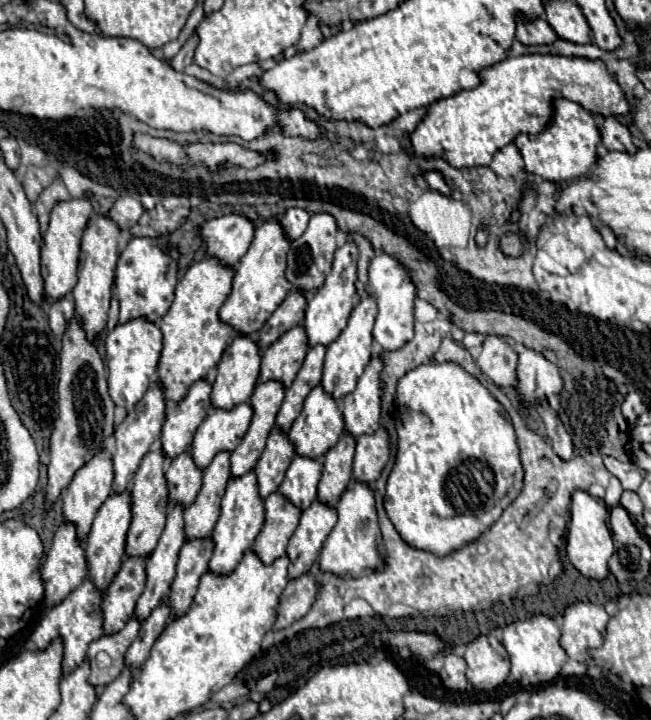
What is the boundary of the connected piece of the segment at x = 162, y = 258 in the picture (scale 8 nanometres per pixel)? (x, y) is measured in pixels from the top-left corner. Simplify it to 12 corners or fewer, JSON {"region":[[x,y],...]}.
{"region":[[132,238],[116,266],[120,324],[156,322],[178,282],[168,238]]}

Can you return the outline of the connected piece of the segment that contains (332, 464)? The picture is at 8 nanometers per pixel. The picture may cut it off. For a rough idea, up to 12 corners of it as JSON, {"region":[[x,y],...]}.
{"region":[[344,434],[322,458],[318,500],[334,506],[352,480],[356,440]]}

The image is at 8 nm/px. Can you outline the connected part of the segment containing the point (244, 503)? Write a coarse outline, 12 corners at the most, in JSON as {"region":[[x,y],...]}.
{"region":[[256,474],[226,486],[212,574],[230,574],[264,526]]}

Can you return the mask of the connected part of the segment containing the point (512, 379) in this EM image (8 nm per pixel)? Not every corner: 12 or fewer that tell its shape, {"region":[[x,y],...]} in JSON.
{"region":[[484,340],[476,366],[496,386],[516,386],[516,352]]}

